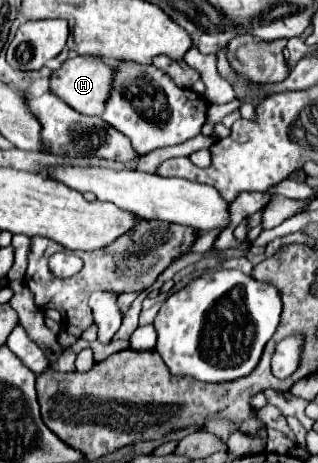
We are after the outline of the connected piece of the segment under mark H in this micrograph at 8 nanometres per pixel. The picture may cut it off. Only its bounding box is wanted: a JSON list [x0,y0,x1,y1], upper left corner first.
[50,56,114,116]

